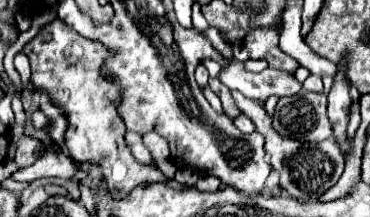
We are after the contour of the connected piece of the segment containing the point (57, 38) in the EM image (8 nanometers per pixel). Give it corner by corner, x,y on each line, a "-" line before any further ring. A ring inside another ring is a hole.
56,18
52,24
44,26
30,44
24,46
24,54
30,58
32,66
32,88
48,92
54,104
68,112
70,124
66,130
66,146
72,158
92,164
98,172
90,174
92,192
98,192
98,188
104,186
112,198
120,200
126,198
136,186
168,182
168,178
158,168
140,164
126,146
126,126
118,116
118,86
100,76
104,58
110,56
110,52
100,42
82,38
74,28

